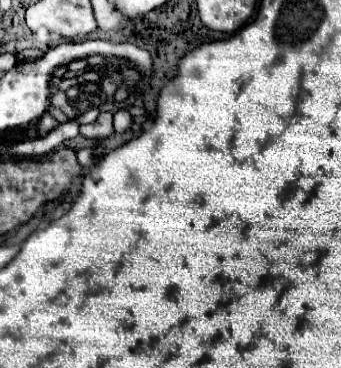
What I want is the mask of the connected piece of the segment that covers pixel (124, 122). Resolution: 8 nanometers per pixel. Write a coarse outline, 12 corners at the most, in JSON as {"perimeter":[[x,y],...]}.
{"perimeter":[[120,109],[114,113],[114,131],[124,133],[132,115]]}

